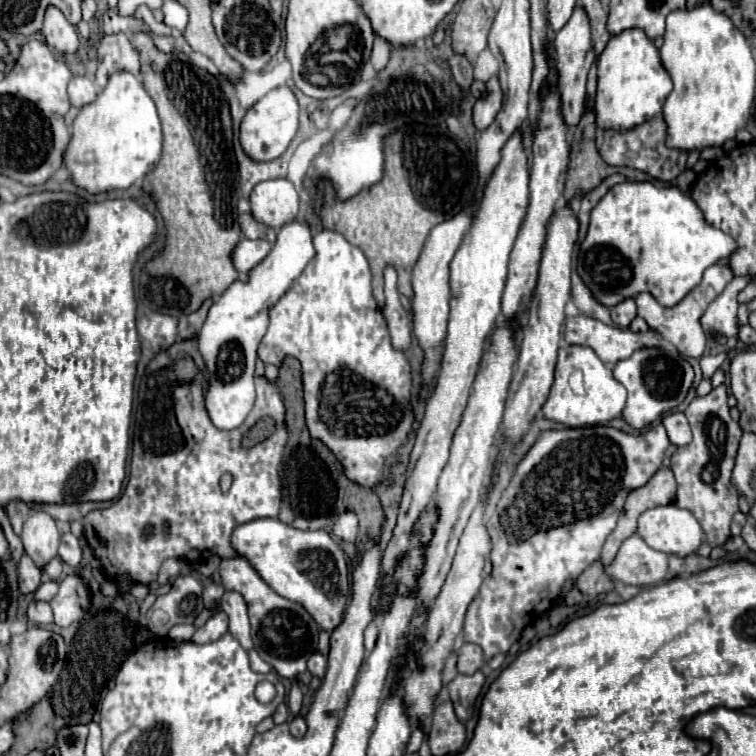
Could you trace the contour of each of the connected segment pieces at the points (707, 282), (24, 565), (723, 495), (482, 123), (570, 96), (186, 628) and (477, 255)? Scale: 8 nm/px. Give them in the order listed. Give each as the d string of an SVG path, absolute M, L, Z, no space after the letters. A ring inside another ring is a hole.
M718 263L706 269L706 275L702 279L702 283L698 287L694 287L678 305L674 307L662 307L650 293L640 293L636 297L636 305L638 305L638 315L660 333L662 339L674 343L678 347L678 351L682 353L682 357L696 357L700 359L706 351L706 335L698 323L700 315L706 311L706 307L724 291L724 287L734 279L734 273L730 271L730 267L726 263Z
M24 555L20 559L18 581L20 581L20 591L26 593L26 595L34 593L38 589L38 585L42 583L42 571L40 571L40 567L28 555Z
M724 385L712 389L706 397L696 397L684 411L690 421L694 439L686 447L678 447L672 455L672 473L678 483L676 505L688 509L706 533L710 547L720 547L730 537L730 521L738 513L738 491L730 485L730 473L742 437L740 425L728 413L728 391Z
M494 75L488 83L488 93L476 101L474 105L474 125L476 129L486 129L498 115L500 107L502 107L502 87L498 81L498 75Z
M574 7L574 15L562 27L556 37L554 37L554 47L556 47L556 67L558 67L558 93L562 97L562 115L568 127L576 125L582 117L584 111L584 101L586 101L586 75L588 69L594 61L594 47L592 47L592 27L590 19L586 15L584 7Z
M193 624L189 625L175 625L169 631L169 637L174 641L188 641L196 631L196 627Z
M516 131L506 145L502 147L502 159L490 179L484 187L482 203L474 215L474 221L456 251L452 263L450 263L450 287L452 287L452 299L450 299L450 319L448 319L448 335L446 335L446 347L442 355L442 367L436 383L436 391L426 403L426 415L422 419L422 425L416 435L416 445L410 453L410 465L406 473L406 489L398 513L398 525L394 529L394 537L390 545L384 551L382 559L382 573L388 573L392 567L396 567L398 557L408 549L410 535L414 529L416 519L422 515L426 505L434 499L438 475L442 473L442 467L446 465L450 443L454 429L460 423L462 411L466 407L466 399L470 395L470 387L474 383L486 337L490 335L502 303L502 291L506 287L506 275L508 275L508 261L510 251L516 243L518 231L524 223L526 209L530 203L530 191L528 191L528 153L522 143L522 133Z

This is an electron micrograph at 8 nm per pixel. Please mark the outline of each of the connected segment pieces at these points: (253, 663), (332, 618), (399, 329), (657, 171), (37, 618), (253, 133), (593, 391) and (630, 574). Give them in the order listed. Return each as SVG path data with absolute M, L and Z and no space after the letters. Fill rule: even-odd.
M254 649L248 651L248 657L250 657L250 667L252 667L256 673L270 673L270 671L272 671L270 665L268 665L266 661L262 661L260 655L258 655Z
M254 519L234 529L232 547L252 563L278 595L306 607L320 629L332 631L342 623L352 583L344 551L326 531L300 531L278 519Z
M386 267L384 271L384 295L386 295L386 307L382 309L390 337L392 337L392 347L398 351L406 351L412 343L412 325L410 319L400 303L400 293L398 293L398 275L394 267Z
M656 115L650 121L644 121L642 125L636 125L624 133L614 129L604 129L602 133L604 133L604 141L600 147L600 155L608 165L634 167L660 181L674 181L686 169L688 151L666 147L668 133L666 133L666 121L662 115Z
M30 601L28 605L28 619L36 625L48 625L52 623L52 609L46 601Z
M278 87L266 93L258 103L254 103L242 119L240 125L240 145L244 153L254 161L278 159L294 139L298 129L298 101L288 87Z
M562 345L558 351L558 363L556 363L556 375L550 389L550 395L546 403L542 405L542 413L546 419L562 423L566 427L582 427L582 425L604 425L610 419L616 419L622 415L626 405L626 387L618 383L612 375L612 369L598 359L598 355L590 347L580 345ZM574 371L582 373L584 379L584 395L576 395L568 381Z
M640 535L628 537L616 559L606 567L606 575L614 581L636 587L652 587L662 583L668 573L668 555L648 547Z

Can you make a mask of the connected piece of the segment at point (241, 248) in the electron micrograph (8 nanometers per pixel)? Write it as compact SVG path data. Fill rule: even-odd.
M242 239L232 253L232 261L240 277L246 277L270 253L270 249L272 245L266 239L258 239L258 241Z

